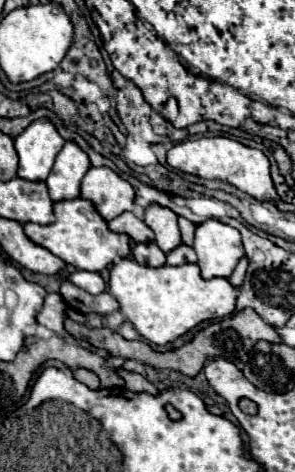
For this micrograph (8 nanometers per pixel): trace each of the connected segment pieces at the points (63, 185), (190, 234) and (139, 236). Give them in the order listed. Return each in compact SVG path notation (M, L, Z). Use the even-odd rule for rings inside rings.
M64 143L62 151L56 157L56 163L46 179L48 195L54 203L76 199L80 195L80 183L86 171L90 169L90 161L86 153L76 143Z
M178 217L178 225L180 225L180 233L182 233L182 243L184 243L184 245L192 245L196 225L190 223L190 221L186 221L184 217Z
M134 213L118 215L116 219L108 221L108 227L114 233L126 233L136 243L150 243L150 241L154 241L154 231L142 219L138 219Z

